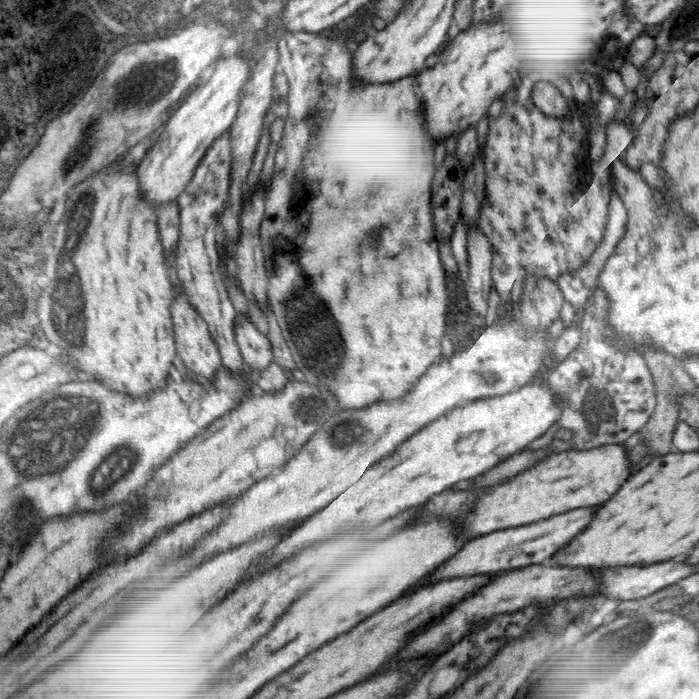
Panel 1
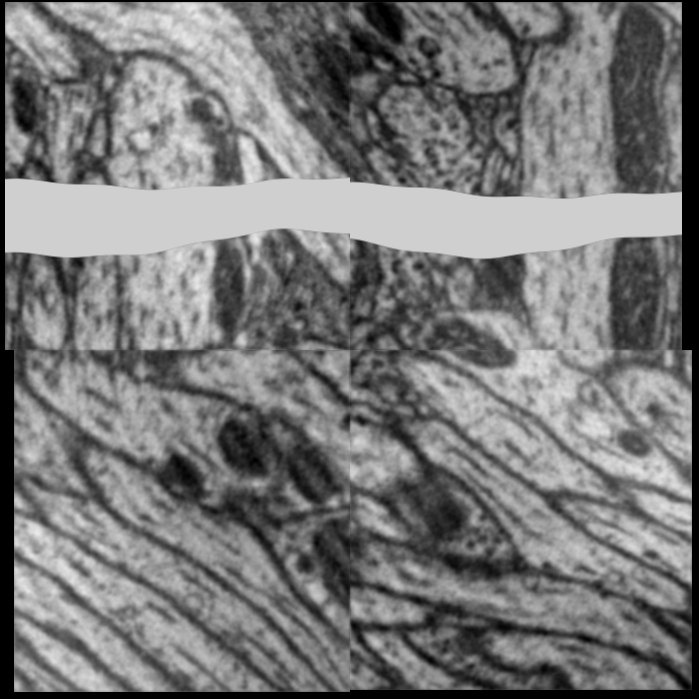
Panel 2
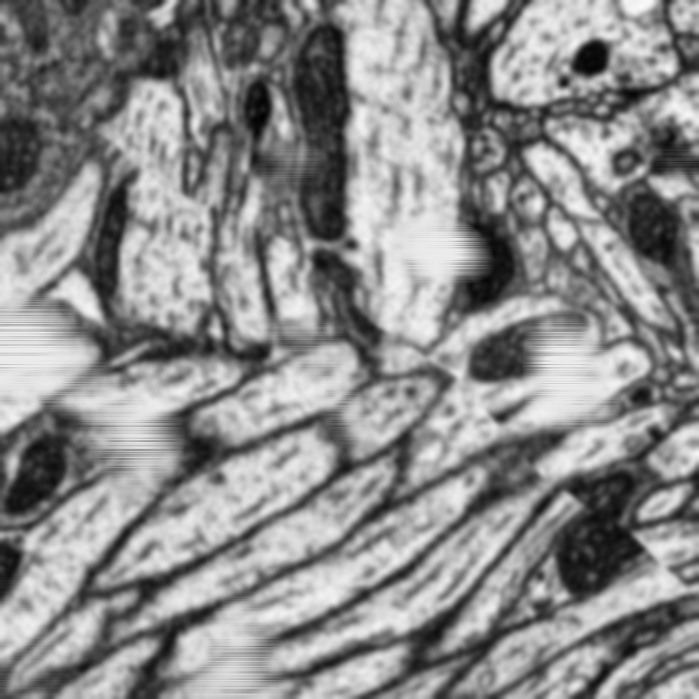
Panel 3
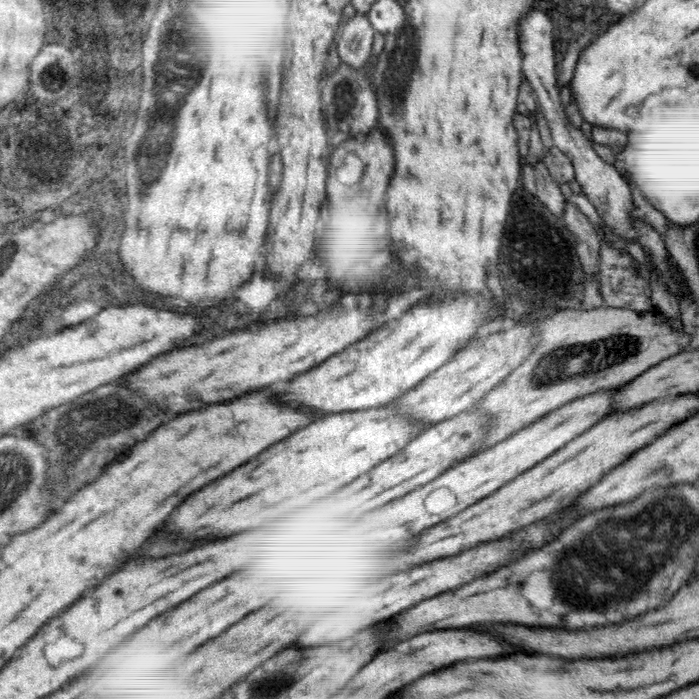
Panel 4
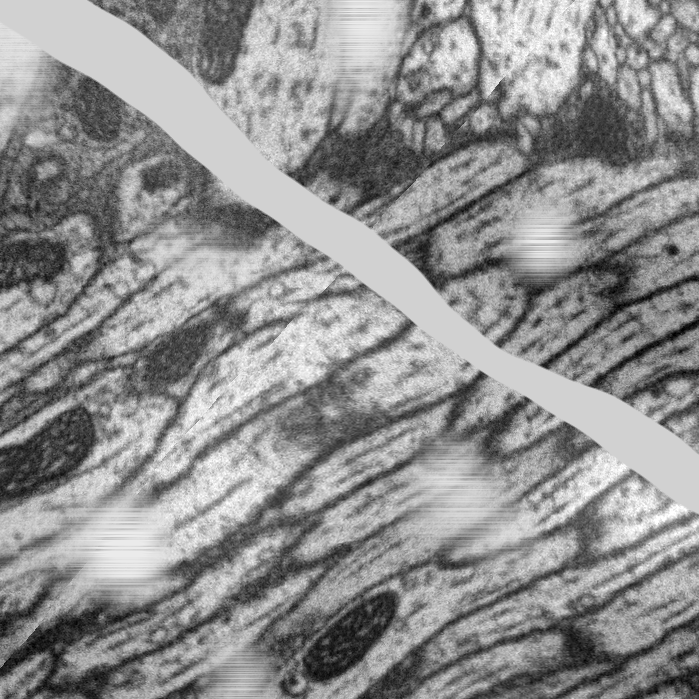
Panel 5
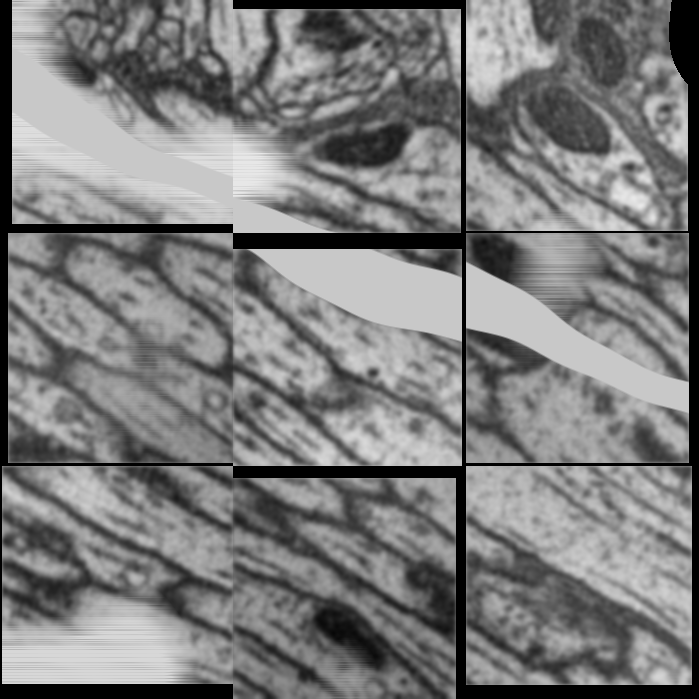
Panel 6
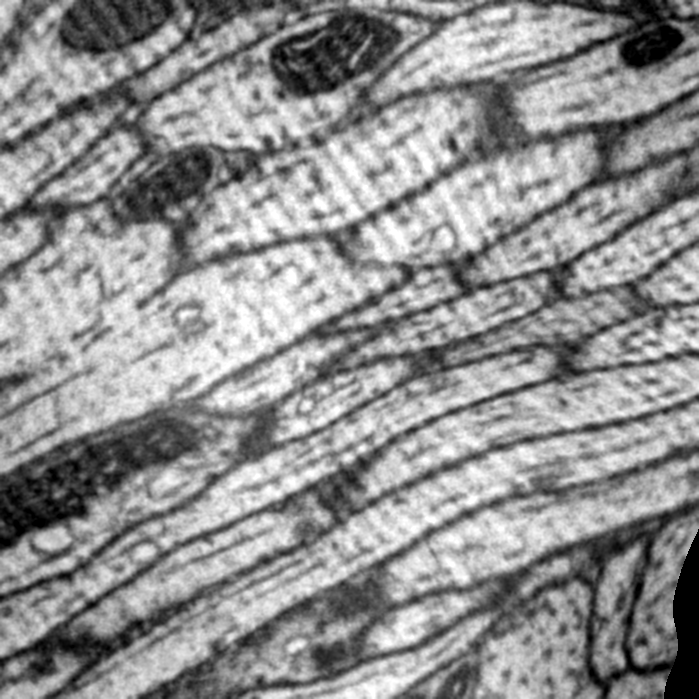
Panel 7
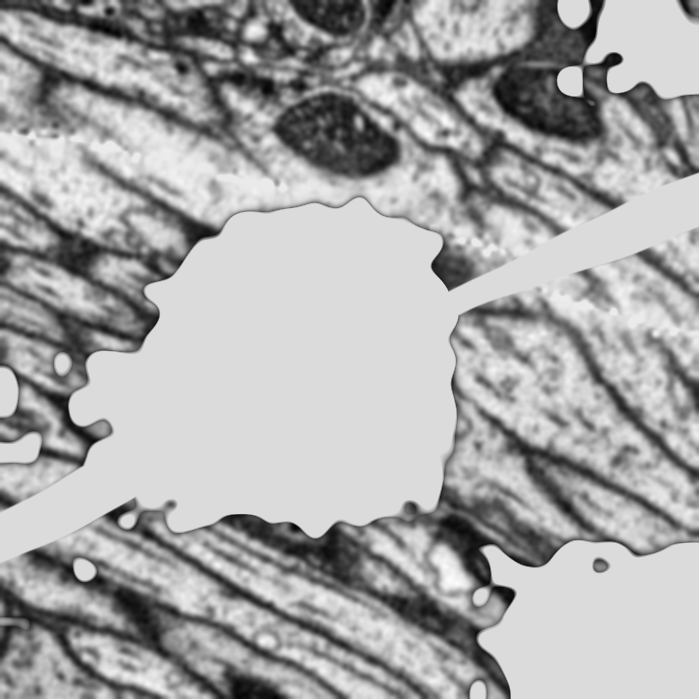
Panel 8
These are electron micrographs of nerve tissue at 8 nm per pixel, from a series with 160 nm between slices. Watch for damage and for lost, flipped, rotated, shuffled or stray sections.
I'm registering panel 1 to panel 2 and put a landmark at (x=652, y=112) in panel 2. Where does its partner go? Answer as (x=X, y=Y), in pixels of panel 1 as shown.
(x=290, y=157)

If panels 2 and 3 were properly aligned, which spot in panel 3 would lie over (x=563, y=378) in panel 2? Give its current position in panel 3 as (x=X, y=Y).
(x=453, y=418)

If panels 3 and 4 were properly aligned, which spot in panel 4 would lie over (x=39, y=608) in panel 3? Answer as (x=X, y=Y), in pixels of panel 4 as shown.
(x=34, y=618)

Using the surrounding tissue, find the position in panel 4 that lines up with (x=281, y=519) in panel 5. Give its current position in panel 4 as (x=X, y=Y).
(x=226, y=563)

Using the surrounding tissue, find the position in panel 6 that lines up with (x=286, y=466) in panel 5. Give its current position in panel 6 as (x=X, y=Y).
(x=428, y=487)

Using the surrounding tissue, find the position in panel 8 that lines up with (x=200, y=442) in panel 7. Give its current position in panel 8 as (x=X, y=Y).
(x=428, y=539)

